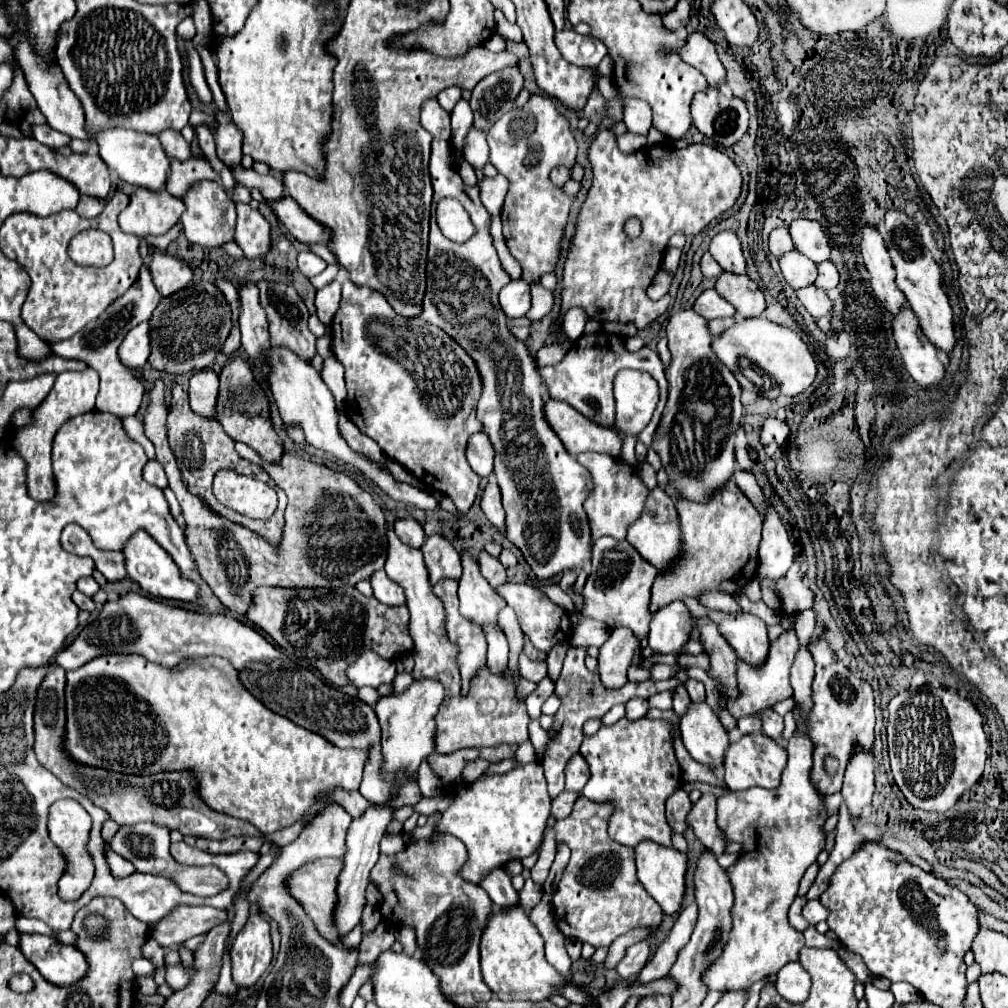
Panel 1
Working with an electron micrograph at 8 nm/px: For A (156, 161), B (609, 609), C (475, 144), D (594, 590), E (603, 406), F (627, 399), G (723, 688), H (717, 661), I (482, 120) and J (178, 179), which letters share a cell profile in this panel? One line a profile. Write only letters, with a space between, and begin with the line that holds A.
A
B D
C
E
F
G H
I
J

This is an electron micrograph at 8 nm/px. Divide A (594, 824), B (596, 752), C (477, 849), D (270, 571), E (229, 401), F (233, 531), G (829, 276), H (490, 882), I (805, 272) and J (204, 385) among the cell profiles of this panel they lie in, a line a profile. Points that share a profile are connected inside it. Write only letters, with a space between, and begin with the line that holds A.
A
B
C
D F
E
G
H
I
J

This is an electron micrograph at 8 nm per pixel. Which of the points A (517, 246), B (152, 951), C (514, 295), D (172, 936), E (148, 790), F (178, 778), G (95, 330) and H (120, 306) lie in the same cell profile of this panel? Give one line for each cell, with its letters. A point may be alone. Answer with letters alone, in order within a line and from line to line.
A
B
C
D
E F
G H

